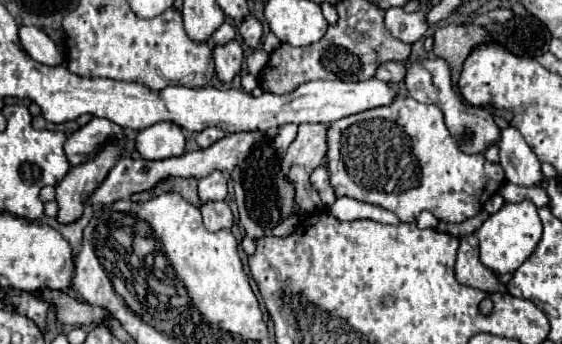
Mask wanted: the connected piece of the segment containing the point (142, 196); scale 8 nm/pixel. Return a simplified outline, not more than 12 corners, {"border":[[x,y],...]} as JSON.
{"border":[[167,179],[155,189],[137,193],[133,201],[167,193],[179,193],[199,207],[197,179]]}

